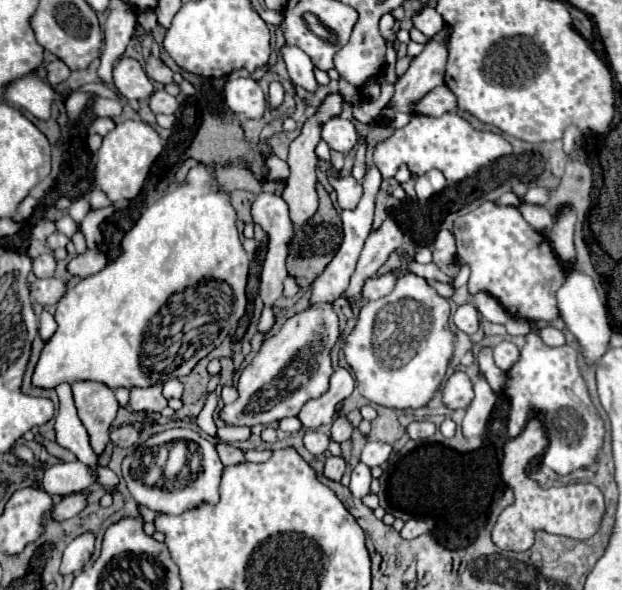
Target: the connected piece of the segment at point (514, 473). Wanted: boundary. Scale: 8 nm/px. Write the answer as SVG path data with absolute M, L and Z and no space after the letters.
M534 412L520 436L504 444L502 460L502 480L514 492L514 504L504 508L492 530L492 542L502 550L526 552L534 544L538 530L548 534L562 534L574 540L588 540L598 532L600 520L604 516L604 496L594 484L570 484L570 488L542 488L538 482L526 476L526 454L544 454L548 446L548 436L544 422L538 412Z

